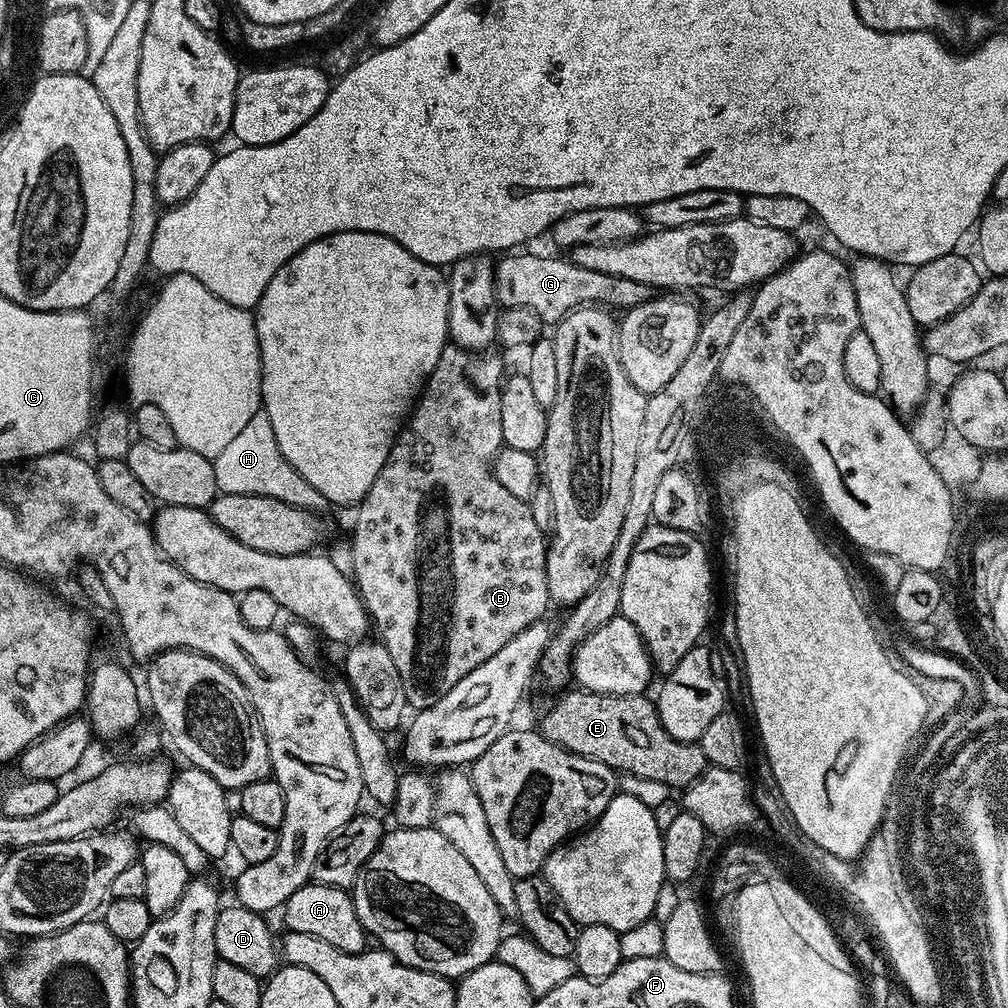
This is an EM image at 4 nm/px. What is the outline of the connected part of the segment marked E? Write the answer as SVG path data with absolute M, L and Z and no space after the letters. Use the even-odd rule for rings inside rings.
M587 690L565 691L548 708L538 731L550 742L579 756L610 766L612 771L638 778L654 778L670 790L683 790L710 765L699 743L676 740L662 726L655 703L647 695L615 696Z

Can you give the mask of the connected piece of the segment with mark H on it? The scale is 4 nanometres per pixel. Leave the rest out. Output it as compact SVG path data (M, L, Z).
M262 408L246 422L242 430L213 457L212 461L215 466L216 489L219 493L246 493L278 498L288 505L298 505L300 508L315 512L321 511L320 508L327 505L327 500L322 498L322 494L319 494L318 490L315 490L314 486L311 486L282 455L277 439L274 438L270 418Z

